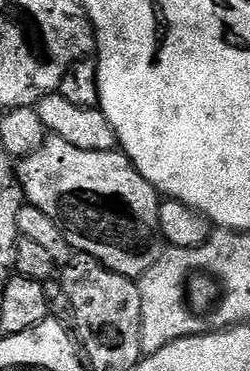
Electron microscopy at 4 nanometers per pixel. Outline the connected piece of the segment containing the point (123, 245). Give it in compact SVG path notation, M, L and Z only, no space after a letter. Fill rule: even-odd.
M51 135L33 155L18 162L17 172L26 204L37 207L37 211L45 211L45 215L61 227L72 250L88 253L109 271L138 279L165 252L165 242L159 232L161 194L135 170L135 164L126 153L81 151L81 147L72 147L70 143L65 143L65 139Z

